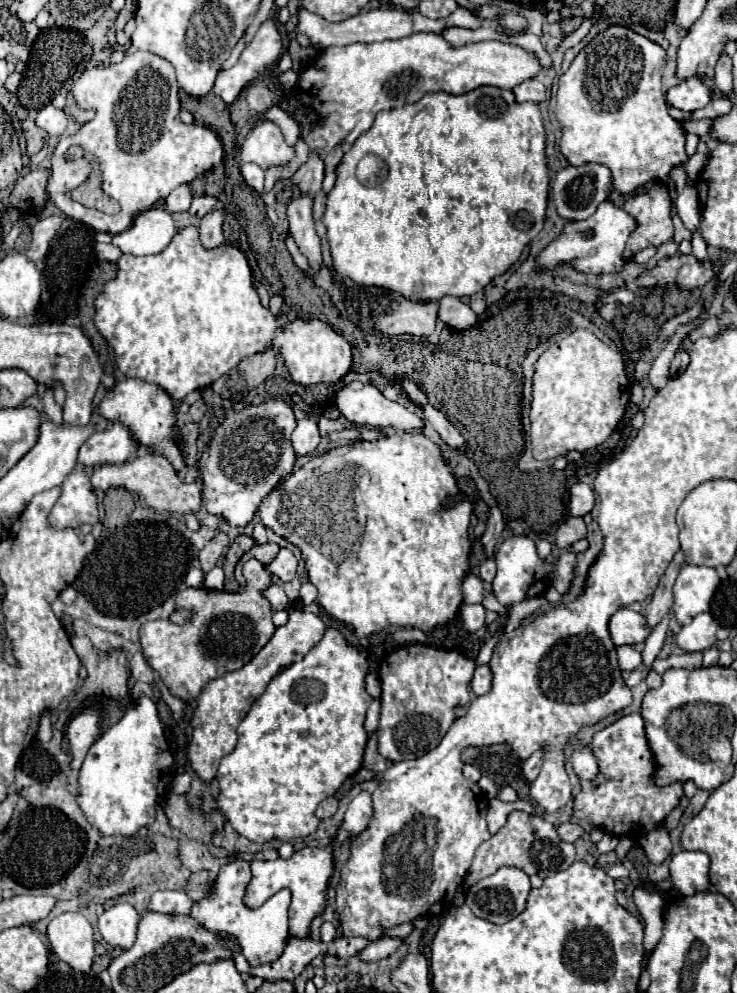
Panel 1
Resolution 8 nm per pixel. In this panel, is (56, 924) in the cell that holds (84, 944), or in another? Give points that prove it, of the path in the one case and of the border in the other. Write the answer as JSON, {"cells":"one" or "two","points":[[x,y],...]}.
{"cells":"one","points":[[83,950]]}

